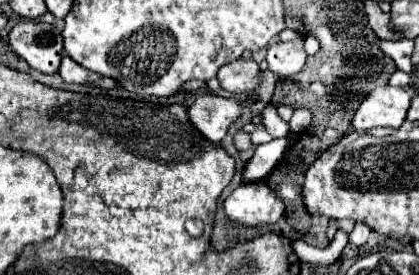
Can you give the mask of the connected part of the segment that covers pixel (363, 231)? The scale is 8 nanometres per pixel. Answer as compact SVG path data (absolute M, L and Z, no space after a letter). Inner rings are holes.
M358 222L358 224L354 226L354 230L348 234L348 240L350 240L350 244L362 246L362 244L368 240L370 232L372 232L372 230L370 230L368 226L364 226L364 222Z

